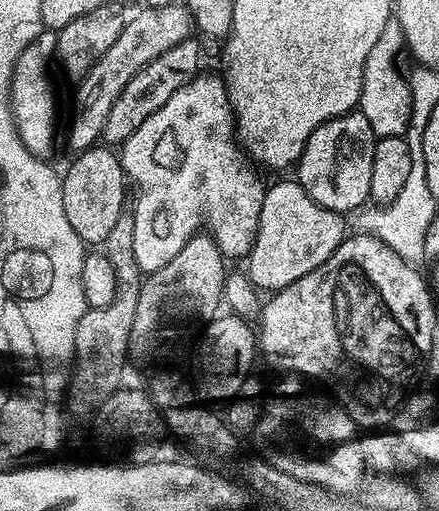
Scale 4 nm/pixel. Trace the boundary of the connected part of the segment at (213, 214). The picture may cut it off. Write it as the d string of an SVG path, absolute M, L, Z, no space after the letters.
M200 74L193 77L185 86L181 86L181 90L177 90L177 94L173 94L173 98L169 98L169 102L165 102L165 106L161 106L161 110L149 114L149 118L145 118L145 122L141 122L141 126L137 126L137 130L121 145L121 159L128 181L133 185L134 191L135 188L139 191L139 197L136 198L135 205L133 205L135 213L135 221L133 222L133 254L137 257L137 266L143 273L156 272L158 268L165 266L165 262L177 258L181 246L185 246L187 242L197 235L200 229L202 229L199 228L202 224L208 228L204 229L213 237L217 247L223 251L224 257L239 256L239 258L245 258L251 252L251 247L255 245L255 239L259 230L259 215L263 205L265 183L263 184L258 170L254 168L256 165L253 163L251 156L247 154L243 144L237 139L235 113L232 111L231 99L228 96L227 85L222 75L206 76L206 74Z

